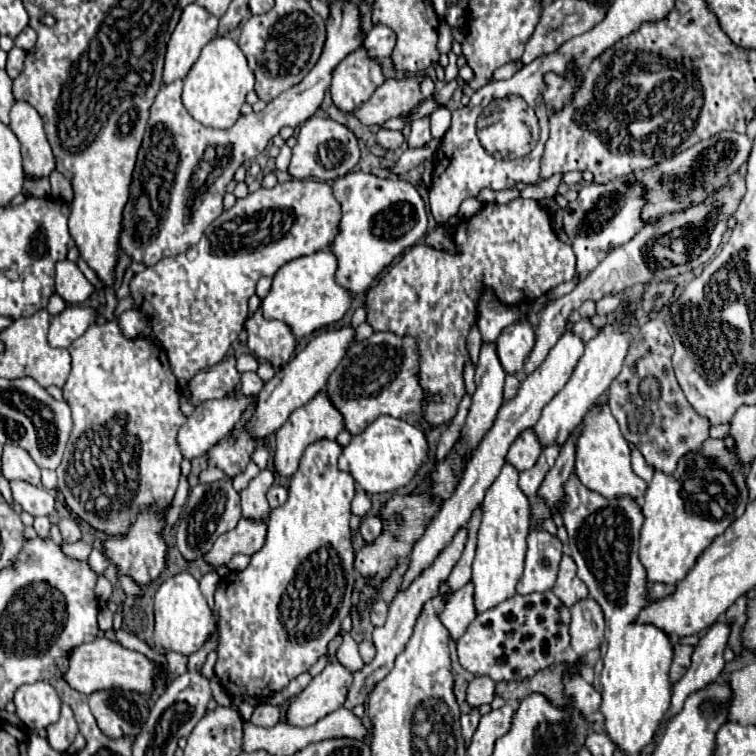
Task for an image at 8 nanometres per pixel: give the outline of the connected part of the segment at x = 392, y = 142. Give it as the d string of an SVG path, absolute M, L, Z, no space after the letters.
M380 129L376 139L384 149L390 149L390 151L396 151L404 143L402 131L390 131L390 129Z

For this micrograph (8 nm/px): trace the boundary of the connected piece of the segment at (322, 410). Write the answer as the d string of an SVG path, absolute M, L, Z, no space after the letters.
M320 391L312 401L308 401L306 405L298 407L290 417L288 421L276 431L276 449L274 449L274 469L278 475L282 477L292 477L298 469L298 463L300 463L300 457L304 453L304 449L320 439L330 439L334 441L336 435L344 429L344 423L342 423L342 415L334 409L334 405L330 403L330 399L326 397L324 391Z

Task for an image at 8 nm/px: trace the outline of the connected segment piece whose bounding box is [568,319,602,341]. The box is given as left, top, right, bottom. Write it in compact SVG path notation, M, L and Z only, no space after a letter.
M578 321L576 325L568 325L568 331L574 331L576 335L580 335L582 337L582 341L590 341L592 337L596 337L596 333L600 333L600 329L602 327L596 327L596 325L592 325L590 321Z

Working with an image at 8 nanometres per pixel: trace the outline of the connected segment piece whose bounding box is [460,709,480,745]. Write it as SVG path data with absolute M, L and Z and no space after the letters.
M472 709L470 715L462 715L462 719L460 719L460 723L462 723L462 737L464 737L466 745L468 745L468 741L472 741L472 733L476 731L478 719L480 719L478 709Z

